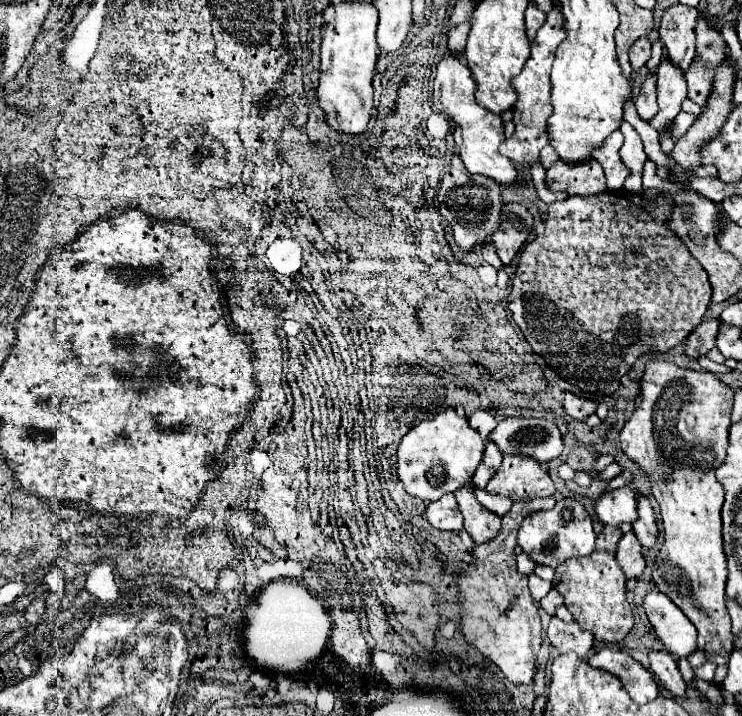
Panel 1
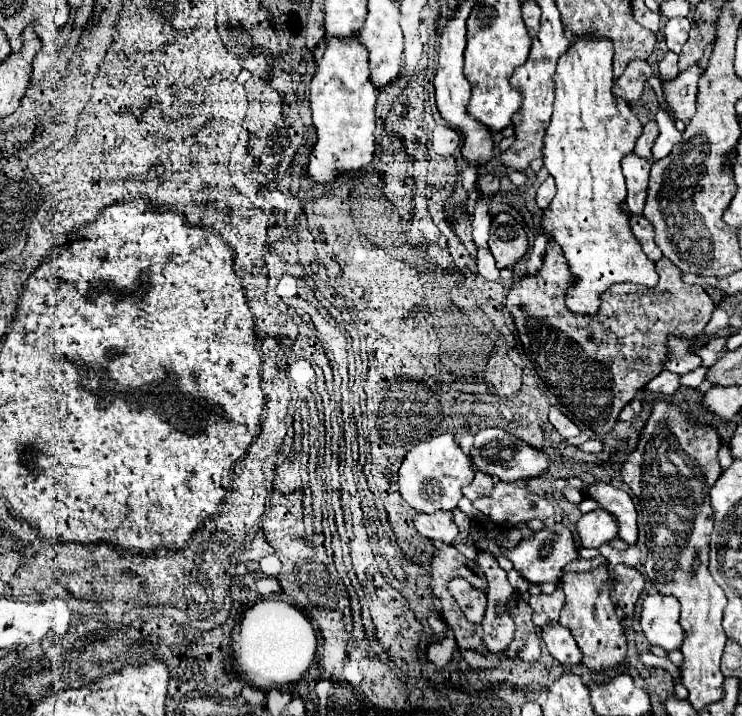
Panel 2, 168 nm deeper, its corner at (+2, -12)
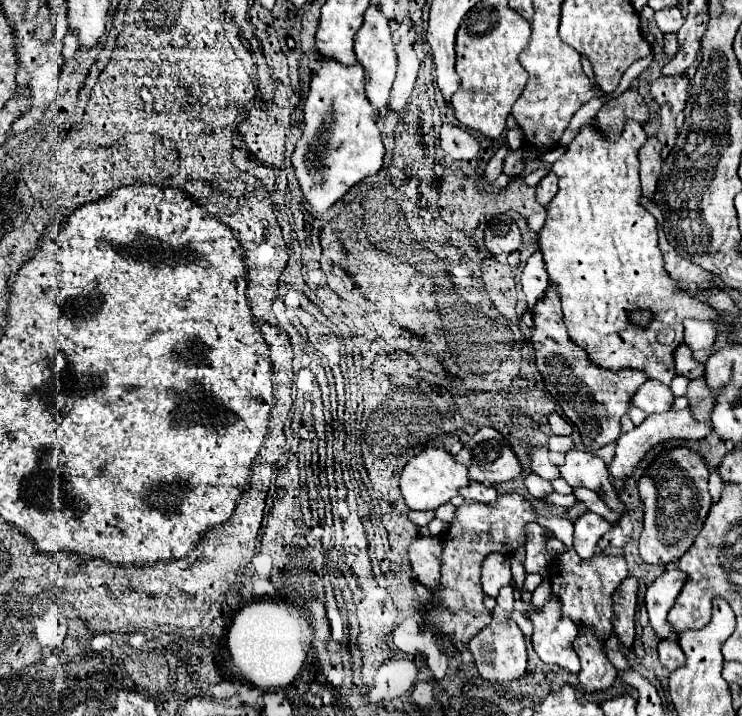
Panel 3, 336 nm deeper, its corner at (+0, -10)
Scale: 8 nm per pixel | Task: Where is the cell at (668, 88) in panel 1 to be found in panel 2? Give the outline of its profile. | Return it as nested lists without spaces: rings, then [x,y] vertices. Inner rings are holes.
[[[666,52],[666,56],[660,60],[660,80],[668,82],[678,76],[678,54]]]

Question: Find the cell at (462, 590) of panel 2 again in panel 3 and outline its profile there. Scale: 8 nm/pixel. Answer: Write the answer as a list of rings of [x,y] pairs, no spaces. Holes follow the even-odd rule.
[[[518,492],[500,494],[496,502],[480,504],[476,500],[466,500],[458,510],[456,518],[450,522],[444,536],[444,558],[442,558],[442,576],[440,590],[434,594],[434,612],[426,614],[426,622],[442,636],[452,642],[468,644],[490,622],[490,612],[482,602],[482,582],[480,582],[480,564],[492,554],[512,554],[518,546],[524,544],[524,524],[536,520],[536,508]]]

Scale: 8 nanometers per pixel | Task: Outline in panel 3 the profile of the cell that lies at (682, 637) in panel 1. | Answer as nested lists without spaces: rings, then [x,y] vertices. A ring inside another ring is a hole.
[[[678,568],[666,570],[658,576],[646,590],[646,610],[650,616],[650,626],[654,628],[660,640],[668,640],[674,634],[674,628],[668,620],[668,612],[672,610],[680,590],[684,584],[684,574]]]

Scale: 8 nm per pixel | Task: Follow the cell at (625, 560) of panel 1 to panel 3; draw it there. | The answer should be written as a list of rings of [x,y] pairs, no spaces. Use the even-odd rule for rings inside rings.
[[[628,576],[616,588],[614,600],[614,632],[624,646],[632,646],[634,642],[634,616],[636,616],[636,594],[638,580]]]

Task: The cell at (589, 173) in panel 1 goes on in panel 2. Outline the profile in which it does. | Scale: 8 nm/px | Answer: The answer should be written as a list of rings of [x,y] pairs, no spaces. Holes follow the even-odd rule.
[[[548,176],[548,180],[544,182],[544,184],[540,184],[540,188],[538,188],[538,194],[536,194],[536,204],[544,210],[550,202],[552,202],[552,198],[554,198],[554,194],[556,194],[556,186],[554,186],[554,178],[552,176]]]

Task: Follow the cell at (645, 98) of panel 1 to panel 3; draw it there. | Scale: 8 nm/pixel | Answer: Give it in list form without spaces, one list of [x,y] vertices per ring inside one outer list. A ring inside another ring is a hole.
[[[656,136],[648,138],[640,148],[640,180],[642,180],[642,194],[654,196],[656,180],[660,176],[662,156],[660,156],[660,142]]]

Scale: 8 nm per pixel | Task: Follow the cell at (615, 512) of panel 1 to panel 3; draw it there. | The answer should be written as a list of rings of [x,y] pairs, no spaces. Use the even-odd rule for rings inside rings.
[[[584,512],[574,522],[574,550],[580,558],[590,558],[598,540],[612,528],[612,524],[594,512]]]

